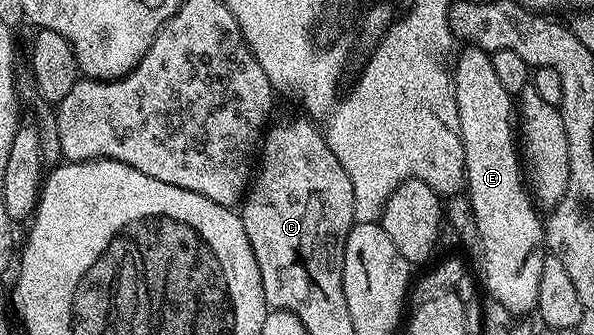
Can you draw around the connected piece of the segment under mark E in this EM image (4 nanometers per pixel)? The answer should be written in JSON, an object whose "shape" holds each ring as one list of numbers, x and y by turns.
{"shape":[[470,45,462,49,464,51,460,53,455,67,453,66,453,82,459,118,459,136,465,149,465,191,471,198,482,240,483,279,481,277,481,283,484,288,487,286,488,293,499,302,496,304,502,310,508,313,534,312,545,254,545,223,541,215,539,219,538,213,535,212,536,204,525,190,525,180,521,174,521,156,517,150,517,131,514,126,511,128,513,96,497,78,488,52]]}

